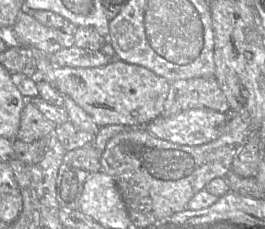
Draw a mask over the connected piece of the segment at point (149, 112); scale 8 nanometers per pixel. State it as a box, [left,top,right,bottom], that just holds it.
[29,47,171,127]

